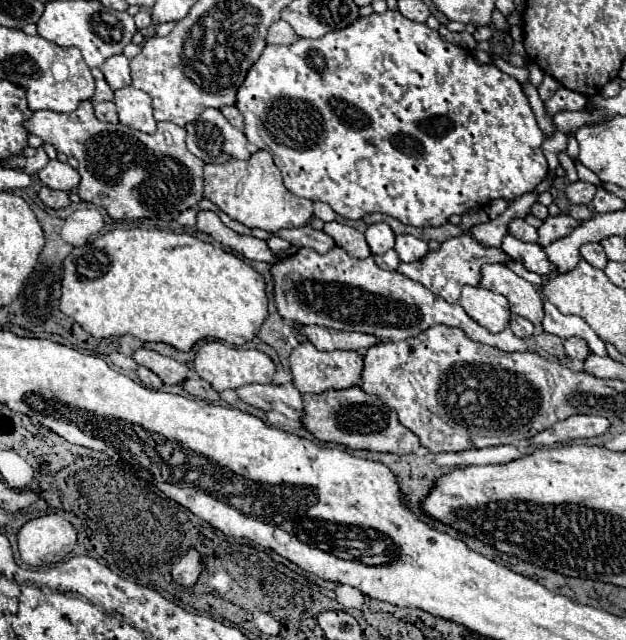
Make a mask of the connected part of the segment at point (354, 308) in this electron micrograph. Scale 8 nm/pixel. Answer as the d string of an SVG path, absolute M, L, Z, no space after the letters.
M301 247L297 253L283 257L279 261L273 263L271 267L271 277L275 283L275 305L277 311L283 319L289 319L293 323L301 323L301 325L321 325L321 327L331 327L331 329L345 329L345 331L359 331L359 333L369 333L375 335L379 339L385 341L401 341L401 339L409 339L419 335L421 331L429 329L431 325L449 325L449 327L459 327L467 333L469 339L475 339L479 343L487 343L493 347L499 347L503 351L527 351L527 345L523 339L515 337L511 333L511 329L505 329L497 335L489 333L487 329L483 329L479 323L475 323L461 305L457 303L447 303L443 297L431 293L427 287L423 287L421 283L407 279L405 275L397 273L397 271L383 271L375 265L373 255L365 257L365 259L357 259L351 257L349 253L345 253L341 247L333 247L327 253L317 253L311 251L309 247Z

